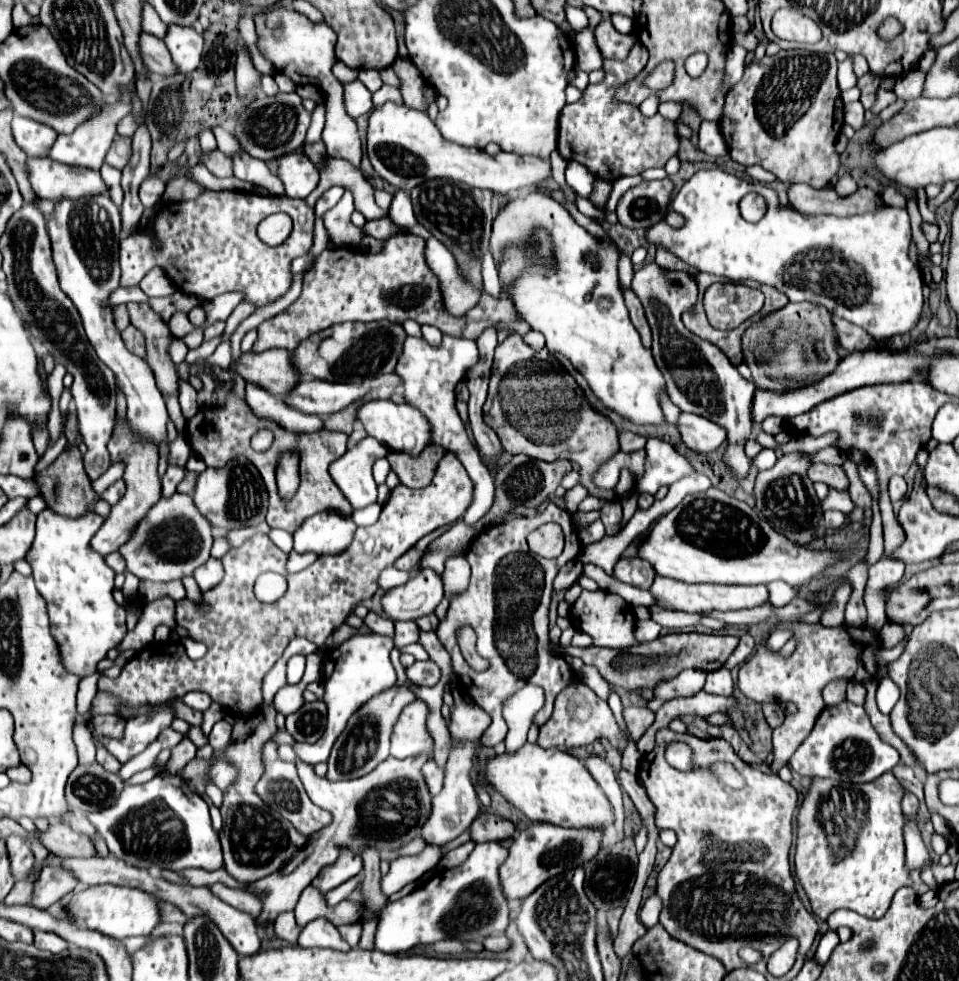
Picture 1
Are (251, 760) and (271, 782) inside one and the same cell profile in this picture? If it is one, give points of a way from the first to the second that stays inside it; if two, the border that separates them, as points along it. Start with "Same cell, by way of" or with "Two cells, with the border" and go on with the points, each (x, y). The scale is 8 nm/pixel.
Two cells, with the border (270, 740), (264, 745), (262, 751), (264, 775), (261, 776), (255, 790), (262, 798), (262, 801), (269, 805), (272, 810)

